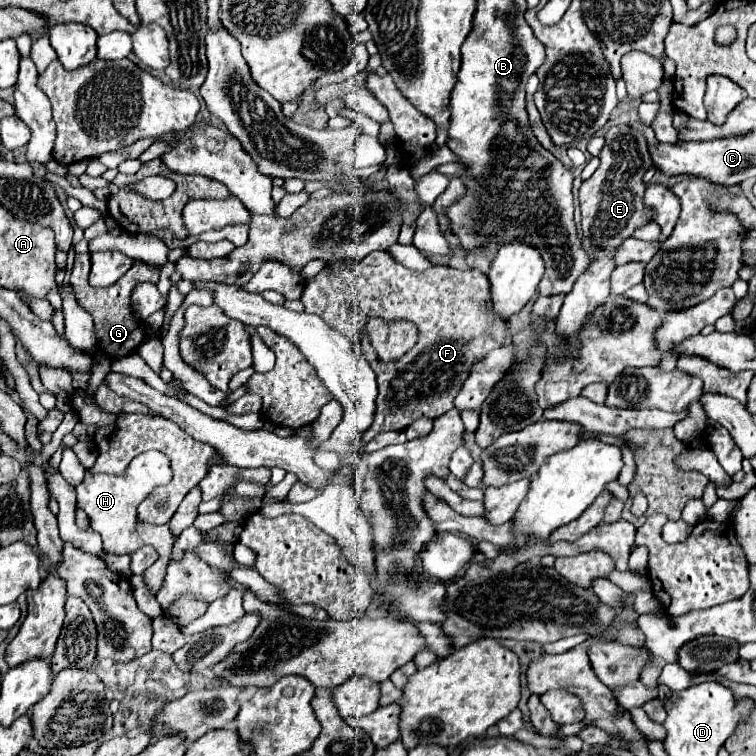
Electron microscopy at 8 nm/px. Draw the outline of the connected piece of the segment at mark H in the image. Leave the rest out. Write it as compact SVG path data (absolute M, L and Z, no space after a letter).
M146 451L132 459L126 473L90 475L90 471L86 471L86 479L78 485L78 507L84 509L84 513L88 515L90 527L102 535L104 551L114 553L114 555L130 555L142 545L156 547L159 558L149 567L149 570L144 572L146 589L150 595L156 595L164 585L168 555L172 551L176 535L170 531L168 525L138 525L136 507L154 487L166 485L170 479L172 479L172 469L170 469L168 457L158 451Z

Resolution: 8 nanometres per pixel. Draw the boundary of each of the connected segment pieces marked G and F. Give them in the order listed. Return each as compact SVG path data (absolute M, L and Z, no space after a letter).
M88 253L76 255L74 269L72 269L72 275L70 275L70 285L74 287L74 295L76 295L78 305L94 317L94 333L98 337L98 347L108 357L116 357L116 359L126 357L130 353L136 353L140 349L140 345L144 343L148 331L146 331L146 323L142 323L140 319L134 317L132 305L130 305L130 295L132 295L132 289L138 283L144 283L144 281L158 283L158 271L146 261L135 260L132 268L106 289L94 289L88 283L88 271L90 271L90 255Z
M378 251L372 253L370 257L362 261L342 261L342 263L330 263L326 265L312 281L306 283L302 303L308 313L314 313L324 319L326 303L328 301L356 301L356 307L364 311L366 317L374 319L380 317L386 323L394 319L406 319L412 321L418 327L418 343L400 359L394 363L382 363L378 359L378 353L368 341L366 329L360 331L360 347L362 347L362 357L370 363L372 371L376 373L378 379L378 397L376 397L376 413L374 413L374 423L358 437L354 443L356 451L362 453L366 443L372 441L378 433L384 431L402 431L406 429L412 421L420 417L436 419L450 411L454 407L454 397L458 389L462 387L462 381L466 379L466 373L470 371L470 365L474 361L480 361L488 351L504 345L506 341L506 321L494 317L490 309L490 287L488 287L488 277L480 273L478 269L468 269L468 271L456 271L444 265L432 267L424 273L416 273L394 261L394 257L388 251Z

